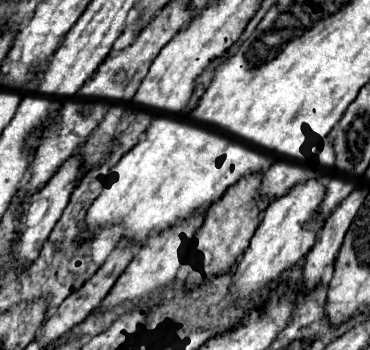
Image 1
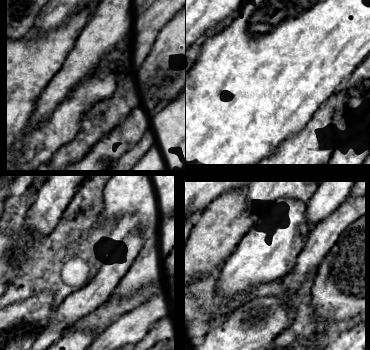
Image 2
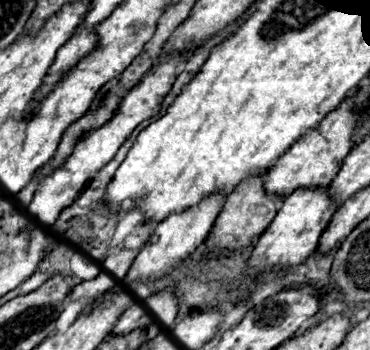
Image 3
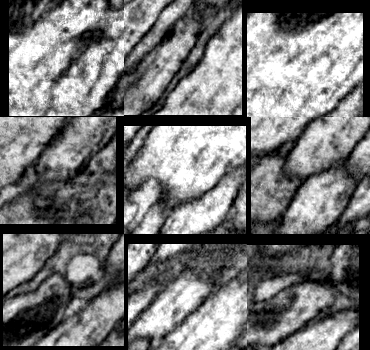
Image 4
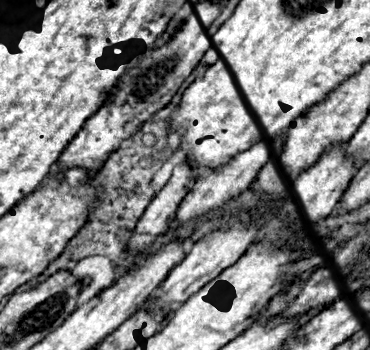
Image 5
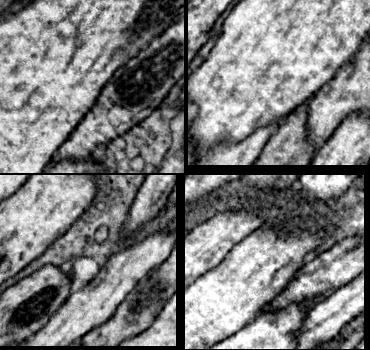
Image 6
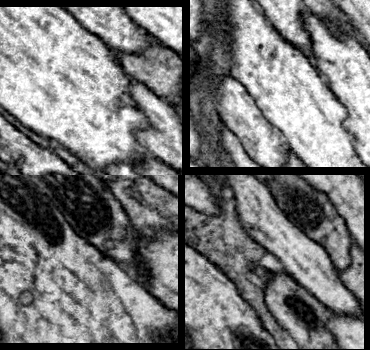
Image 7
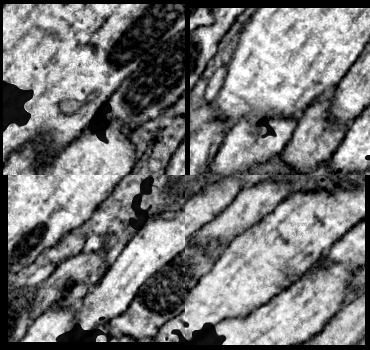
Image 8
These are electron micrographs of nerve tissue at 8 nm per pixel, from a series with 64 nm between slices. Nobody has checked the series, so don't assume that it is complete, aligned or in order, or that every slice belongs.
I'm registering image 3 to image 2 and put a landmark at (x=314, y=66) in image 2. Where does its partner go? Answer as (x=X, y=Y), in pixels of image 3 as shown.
(x=320, y=80)

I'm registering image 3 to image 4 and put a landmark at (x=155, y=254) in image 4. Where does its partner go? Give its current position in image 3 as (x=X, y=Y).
(x=143, y=252)

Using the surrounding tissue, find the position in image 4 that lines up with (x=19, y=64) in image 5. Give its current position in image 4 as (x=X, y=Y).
(x=19, y=68)

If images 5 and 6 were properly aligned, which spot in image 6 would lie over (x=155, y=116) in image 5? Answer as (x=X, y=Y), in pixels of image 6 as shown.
(x=145, y=118)

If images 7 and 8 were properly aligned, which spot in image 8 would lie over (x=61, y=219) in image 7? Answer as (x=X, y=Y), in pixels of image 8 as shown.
(x=131, y=65)

